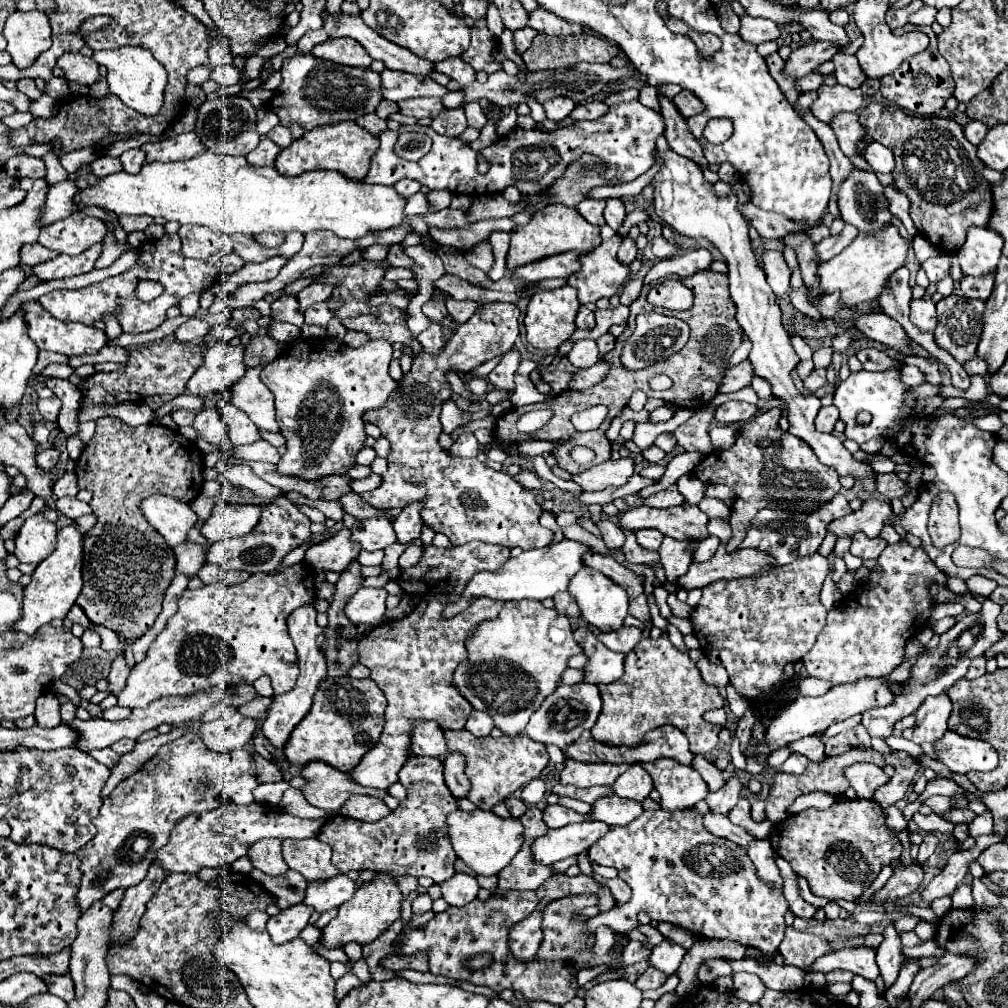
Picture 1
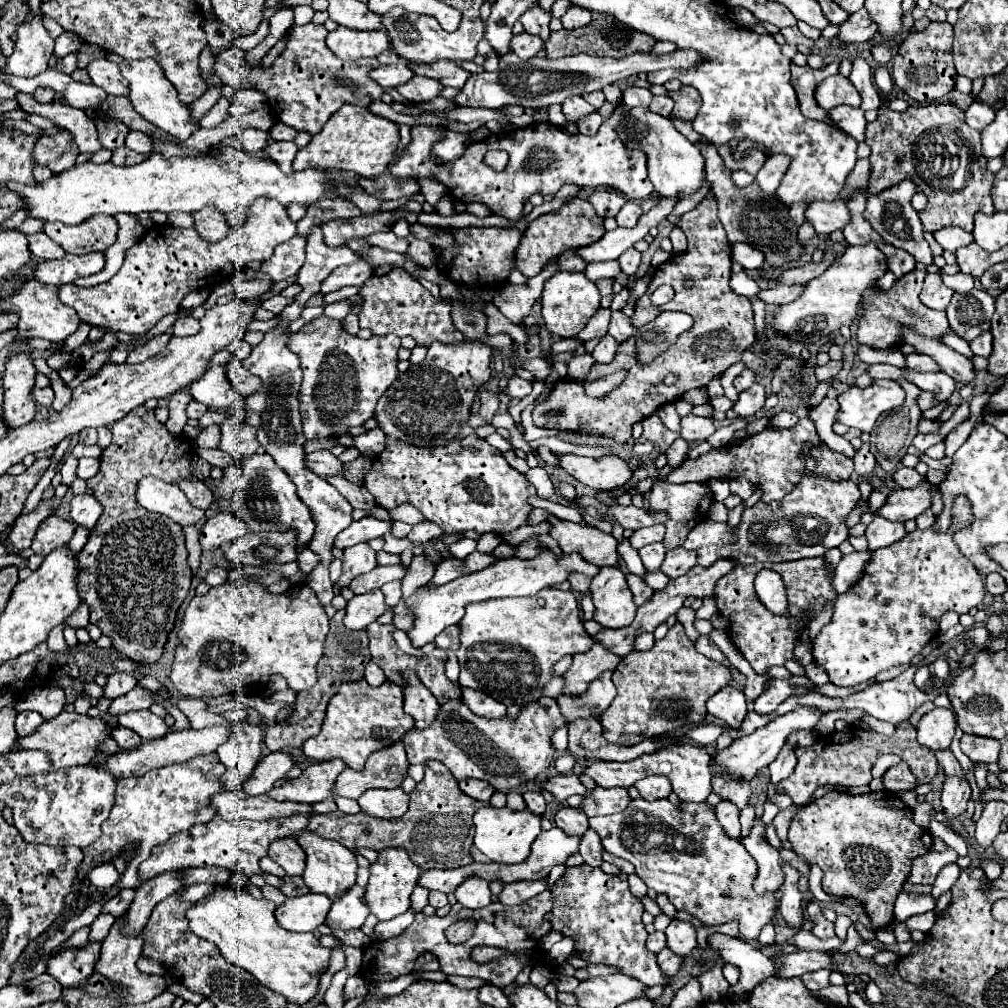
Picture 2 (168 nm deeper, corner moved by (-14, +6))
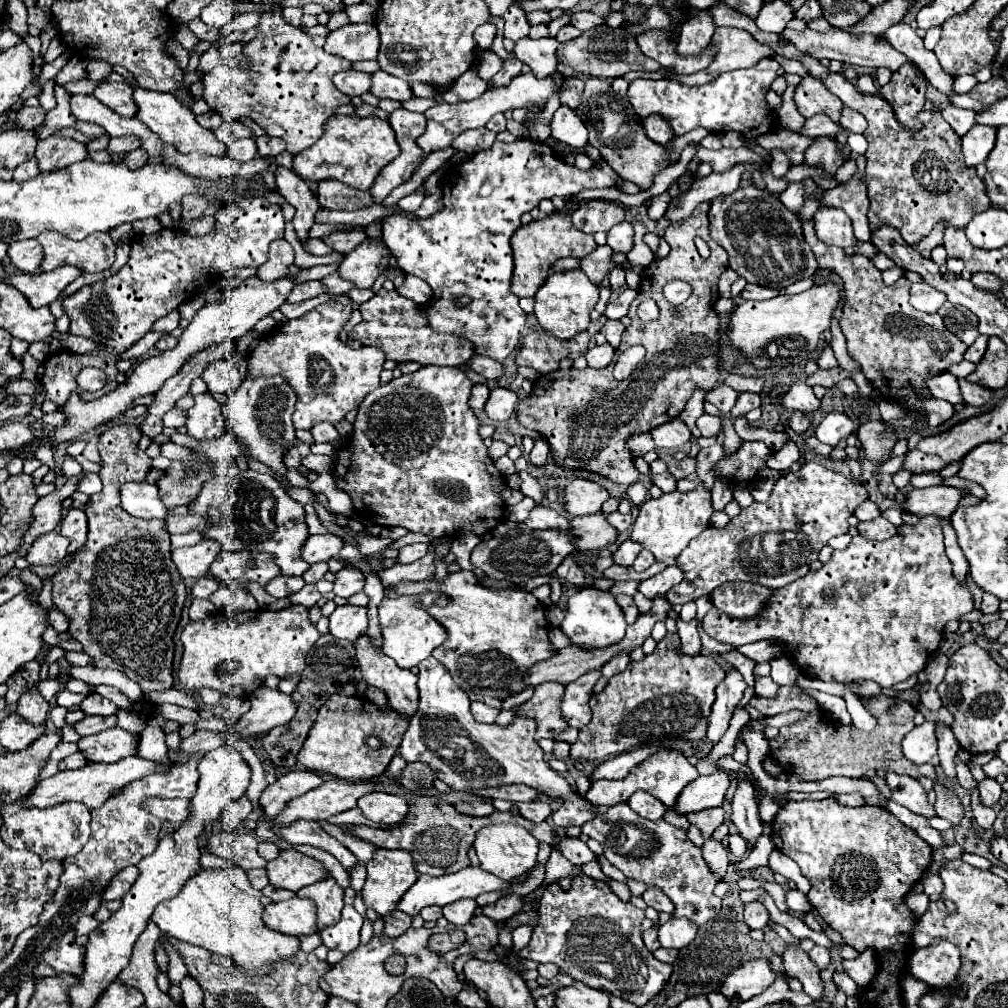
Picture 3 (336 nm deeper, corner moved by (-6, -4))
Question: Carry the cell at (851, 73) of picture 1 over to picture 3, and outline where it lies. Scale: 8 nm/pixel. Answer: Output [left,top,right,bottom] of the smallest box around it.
[840,108,866,132]

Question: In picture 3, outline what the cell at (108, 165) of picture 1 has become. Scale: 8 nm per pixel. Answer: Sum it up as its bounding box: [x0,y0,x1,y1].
[122,150,148,170]

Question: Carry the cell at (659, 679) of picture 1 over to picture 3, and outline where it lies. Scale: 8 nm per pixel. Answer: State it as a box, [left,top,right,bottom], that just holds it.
[572,634,726,760]

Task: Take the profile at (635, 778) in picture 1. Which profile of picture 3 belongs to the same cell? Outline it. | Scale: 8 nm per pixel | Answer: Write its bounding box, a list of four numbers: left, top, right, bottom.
[628,792,666,820]

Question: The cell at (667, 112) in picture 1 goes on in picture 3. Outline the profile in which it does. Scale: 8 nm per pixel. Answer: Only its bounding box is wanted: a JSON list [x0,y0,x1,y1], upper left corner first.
[708,186,818,288]

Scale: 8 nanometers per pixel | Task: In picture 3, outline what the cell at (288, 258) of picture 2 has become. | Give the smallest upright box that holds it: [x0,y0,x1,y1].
[258,238,294,282]

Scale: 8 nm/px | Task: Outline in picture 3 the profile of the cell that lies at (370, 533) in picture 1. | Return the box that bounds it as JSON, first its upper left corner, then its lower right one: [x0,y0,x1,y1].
[302,534,344,562]

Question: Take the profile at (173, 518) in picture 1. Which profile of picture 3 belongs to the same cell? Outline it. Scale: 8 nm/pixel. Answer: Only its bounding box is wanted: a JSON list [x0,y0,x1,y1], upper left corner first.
[120,482,168,520]

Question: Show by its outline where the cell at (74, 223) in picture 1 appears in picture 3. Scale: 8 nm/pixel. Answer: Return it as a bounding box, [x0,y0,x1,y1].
[36,232,116,272]

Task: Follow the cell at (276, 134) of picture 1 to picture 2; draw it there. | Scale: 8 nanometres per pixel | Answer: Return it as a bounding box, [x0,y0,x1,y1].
[268,122,298,142]

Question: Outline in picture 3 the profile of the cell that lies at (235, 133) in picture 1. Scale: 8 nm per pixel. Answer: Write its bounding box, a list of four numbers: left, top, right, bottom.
[228,138,258,162]

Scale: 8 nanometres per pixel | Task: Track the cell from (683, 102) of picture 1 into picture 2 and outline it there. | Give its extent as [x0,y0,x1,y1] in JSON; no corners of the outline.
[668,86,702,120]

